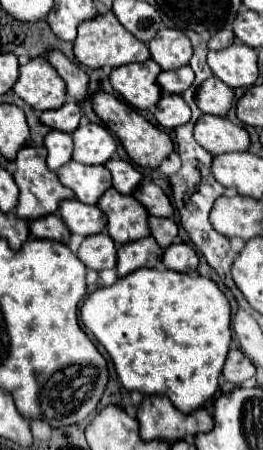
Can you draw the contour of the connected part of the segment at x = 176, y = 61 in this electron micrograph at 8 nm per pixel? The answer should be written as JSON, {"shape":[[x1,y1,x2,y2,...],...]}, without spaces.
{"shape":[[162,27,156,37,148,43,148,49,152,53,152,59,166,71,166,69,178,69,188,65,192,57,192,45,190,39,184,35,182,29,170,29]]}

